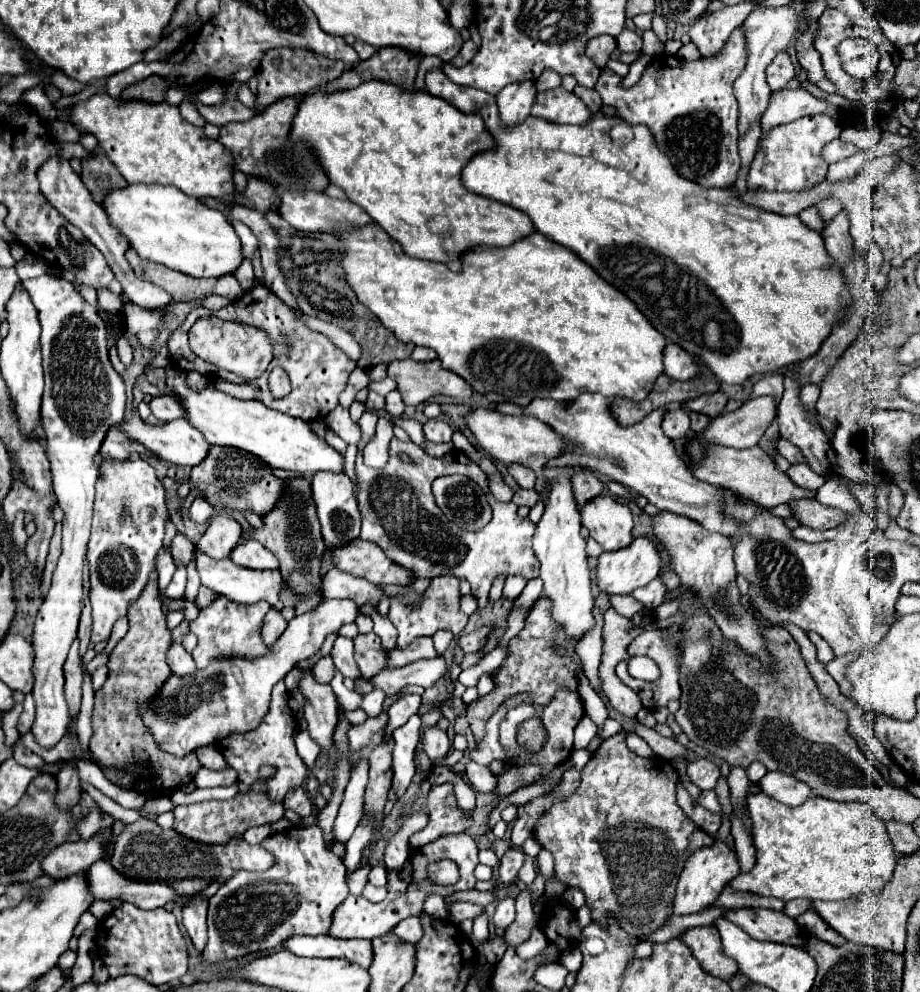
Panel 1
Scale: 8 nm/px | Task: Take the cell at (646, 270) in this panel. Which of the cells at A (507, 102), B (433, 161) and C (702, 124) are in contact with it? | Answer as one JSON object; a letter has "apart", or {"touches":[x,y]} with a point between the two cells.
{"A":{"touches":[500,117]},"B":{"touches":[477,153]},"C":{"touches":[673,164]}}

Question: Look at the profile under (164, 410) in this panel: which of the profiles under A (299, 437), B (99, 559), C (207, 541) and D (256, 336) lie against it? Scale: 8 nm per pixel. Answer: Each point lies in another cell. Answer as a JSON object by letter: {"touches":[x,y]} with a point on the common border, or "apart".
{"A":{"touches":[178,402]},"B":"apart","C":"apart","D":"apart"}

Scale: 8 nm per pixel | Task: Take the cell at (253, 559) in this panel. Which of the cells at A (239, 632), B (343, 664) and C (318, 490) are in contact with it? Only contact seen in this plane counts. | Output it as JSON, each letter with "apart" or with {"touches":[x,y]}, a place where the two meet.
{"A":"apart","B":"apart","C":"apart"}

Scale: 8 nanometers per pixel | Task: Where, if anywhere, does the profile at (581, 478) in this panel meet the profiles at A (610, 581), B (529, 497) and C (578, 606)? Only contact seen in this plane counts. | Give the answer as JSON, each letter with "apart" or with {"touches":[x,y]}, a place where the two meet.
{"A":"apart","B":"apart","C":{"touches":[573,490]}}

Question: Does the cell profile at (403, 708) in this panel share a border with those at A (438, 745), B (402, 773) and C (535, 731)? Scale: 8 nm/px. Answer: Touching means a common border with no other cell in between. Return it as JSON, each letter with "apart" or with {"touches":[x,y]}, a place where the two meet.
{"A":"apart","B":{"touches":[405,722]},"C":"apart"}

